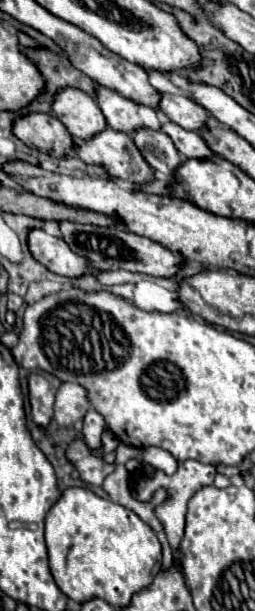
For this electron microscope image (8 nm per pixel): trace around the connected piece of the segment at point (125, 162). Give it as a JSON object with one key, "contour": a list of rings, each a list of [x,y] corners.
{"contour":[[[110,126],[88,140],[74,142],[74,152],[84,162],[102,164],[108,168],[110,176],[122,178],[134,186],[148,182],[152,176],[150,166],[140,156],[132,138]]]}

